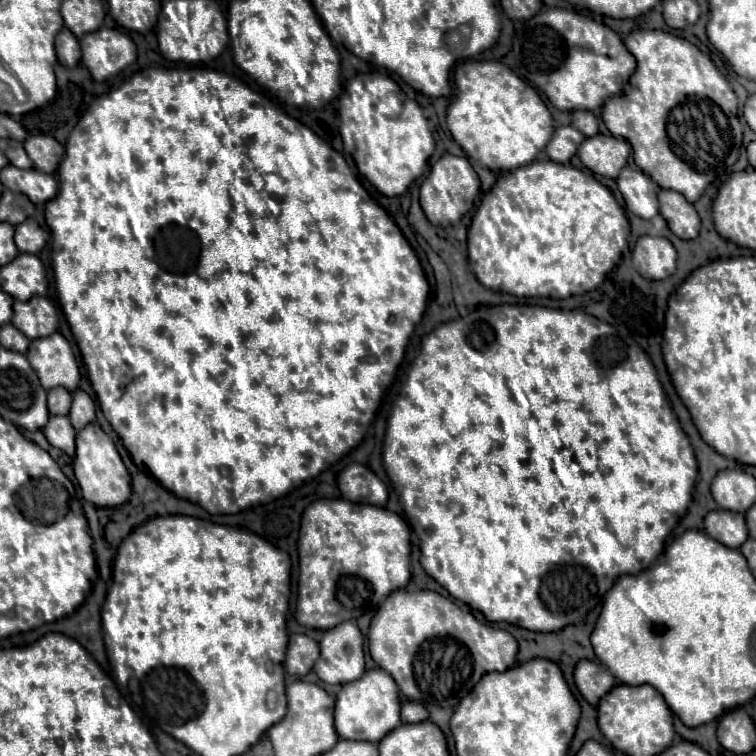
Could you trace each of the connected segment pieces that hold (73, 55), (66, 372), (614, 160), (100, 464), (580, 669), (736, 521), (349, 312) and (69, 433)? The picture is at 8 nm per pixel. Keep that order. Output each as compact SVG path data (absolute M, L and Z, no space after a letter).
M67 27L61 29L61 33L55 39L55 51L57 51L57 59L63 67L77 67L79 65L79 43L77 37L67 31Z
M61 333L49 335L47 339L33 339L27 359L47 391L65 387L73 393L79 387L79 365L69 341Z
M595 135L587 137L579 145L579 159L581 163L597 175L603 177L617 177L619 171L627 165L629 157L629 143L625 139L617 139L611 135Z
M91 423L91 427L77 433L77 457L73 469L83 497L97 507L119 507L131 495L131 477L117 453L117 447L97 423Z
M585 659L579 661L575 667L575 683L577 683L581 695L593 707L597 707L599 699L617 685L615 677L607 669L603 669L601 665L597 665L593 661L585 661Z
M711 511L705 517L705 531L729 549L739 549L749 537L745 517L733 511Z
M151 67L151 69L143 69L143 71L135 73L121 87L109 91L105 97L99 97L91 103L89 111L75 125L73 135L69 135L65 147L67 147L67 153L65 153L63 163L59 165L59 171L57 171L59 195L45 205L45 223L47 223L49 233L51 233L51 253L53 253L53 271L55 271L57 295L59 295L63 313L71 325L71 331L75 335L75 341L81 349L83 361L87 365L89 381L93 385L93 391L97 393L101 411L107 417L107 421L111 423L113 431L119 435L121 443L125 445L125 441L127 441L127 451L131 453L135 465L145 465L147 471L159 481L159 485L173 491L177 497L187 499L191 503L197 503L203 509L207 509L209 513L233 515L233 513L239 513L239 511L243 511L255 503L267 501L271 497L281 497L281 495L288 493L289 489L299 487L305 481L318 477L327 467L331 467L335 461L339 461L349 449L353 449L365 437L367 429L373 423L375 411L379 407L379 401L381 401L385 389L392 385L391 381L394 381L399 363L405 355L405 347L407 347L409 337L413 333L413 327L423 317L423 311L425 311L429 300L430 286L415 251L405 241L403 233L393 223L393 219L387 215L387 211L381 205L377 205L369 197L369 193L361 187L361 183L357 181L357 177L351 173L349 165L345 163L343 155L337 153L321 137L317 137L309 127L297 119L289 117L287 113L283 113L267 97L255 93L253 89L249 89L239 79L229 77L225 73L211 71L211 69L203 69L203 67L193 67L193 69Z
M65 415L51 417L43 433L53 447L61 449L69 457L75 457L75 429L71 427L71 421Z

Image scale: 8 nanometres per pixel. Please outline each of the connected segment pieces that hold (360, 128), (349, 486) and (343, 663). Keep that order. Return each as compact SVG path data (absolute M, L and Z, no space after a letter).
M361 73L345 85L339 99L339 121L345 151L353 155L359 173L387 197L403 195L423 173L435 151L435 141L421 107L383 73Z
M359 463L349 465L339 475L337 483L345 499L357 503L371 503L377 507L385 507L387 503L387 487L367 465L359 465Z
M351 621L325 631L321 639L321 657L315 663L315 673L329 685L349 683L365 671L363 635Z

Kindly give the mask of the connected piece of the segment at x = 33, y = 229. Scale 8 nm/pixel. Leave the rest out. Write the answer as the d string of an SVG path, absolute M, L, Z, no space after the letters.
M35 219L23 221L19 227L15 227L15 245L21 253L37 255L47 241L47 231L37 225Z

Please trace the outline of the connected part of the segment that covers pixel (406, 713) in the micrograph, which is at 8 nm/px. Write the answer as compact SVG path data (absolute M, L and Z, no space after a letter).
M415 701L405 703L401 709L401 721L403 723L421 723L427 717L429 717L429 711L421 703L415 703Z

